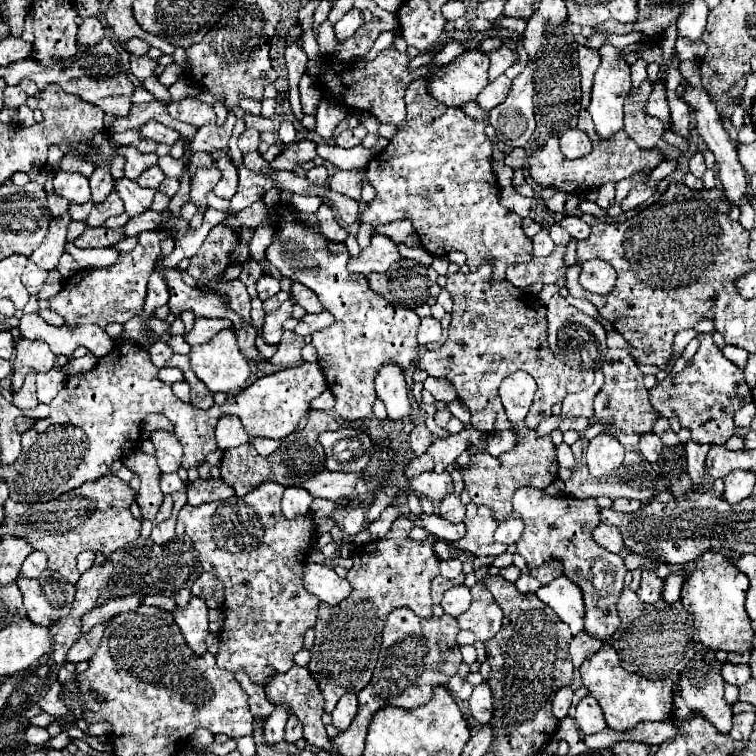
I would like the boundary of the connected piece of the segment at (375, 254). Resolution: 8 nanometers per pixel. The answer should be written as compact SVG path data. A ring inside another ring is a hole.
M376 233L370 245L358 257L352 257L348 261L348 271L368 277L370 273L384 273L398 259L400 259L400 253L394 241L386 235Z

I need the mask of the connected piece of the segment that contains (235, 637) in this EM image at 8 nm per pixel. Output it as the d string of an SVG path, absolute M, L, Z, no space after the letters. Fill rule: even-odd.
M262 483L256 491L244 497L232 497L226 501L204 503L198 507L184 505L178 513L178 521L186 525L186 535L194 541L194 549L200 555L204 571L216 575L224 589L224 625L222 639L216 653L218 667L226 671L244 669L254 683L264 685L274 673L286 673L294 665L294 655L304 647L304 633L314 627L318 617L320 599L310 595L302 583L302 565L312 551L312 539L316 533L312 515L286 519L280 511L282 485Z

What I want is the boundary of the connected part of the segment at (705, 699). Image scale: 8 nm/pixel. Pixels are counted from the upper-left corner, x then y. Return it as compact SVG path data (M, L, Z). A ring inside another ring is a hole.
M700 643L696 645L696 649L700 649L698 655L706 655L706 659L696 657L696 659L692 659L692 663L688 663L688 667L684 671L680 671L680 677L682 677L680 679L680 695L682 695L682 699L686 701L686 705L688 705L688 709L692 713L702 715L720 733L726 735L730 731L730 727L732 727L732 707L724 699L724 679L720 677L722 663L716 661L714 653L710 649L706 649L706 647L702 647Z

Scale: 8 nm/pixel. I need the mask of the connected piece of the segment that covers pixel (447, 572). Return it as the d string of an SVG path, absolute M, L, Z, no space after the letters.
M446 559L440 563L440 575L446 579L454 579L462 573L462 561L460 559Z

